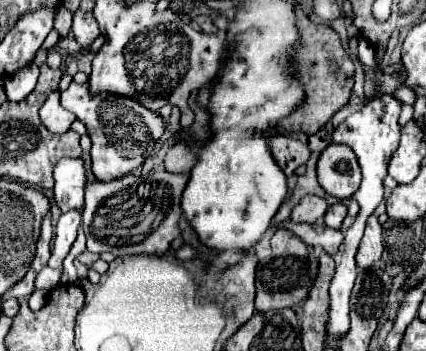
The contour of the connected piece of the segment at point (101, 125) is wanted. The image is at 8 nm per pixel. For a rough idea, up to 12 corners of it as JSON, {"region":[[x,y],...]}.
{"region":[[62,92],[92,138],[92,172],[116,180],[144,164],[164,120],[132,98]]}

